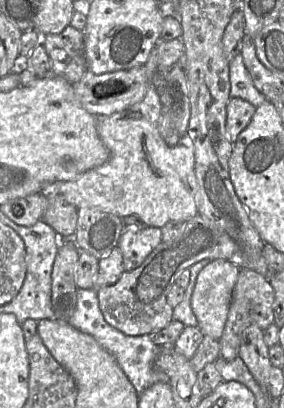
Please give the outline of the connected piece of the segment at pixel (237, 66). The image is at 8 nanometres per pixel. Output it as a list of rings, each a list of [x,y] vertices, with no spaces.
[[[241,53],[229,62],[230,96],[241,98],[255,107],[267,102],[267,98],[254,86],[253,81],[245,67]]]

